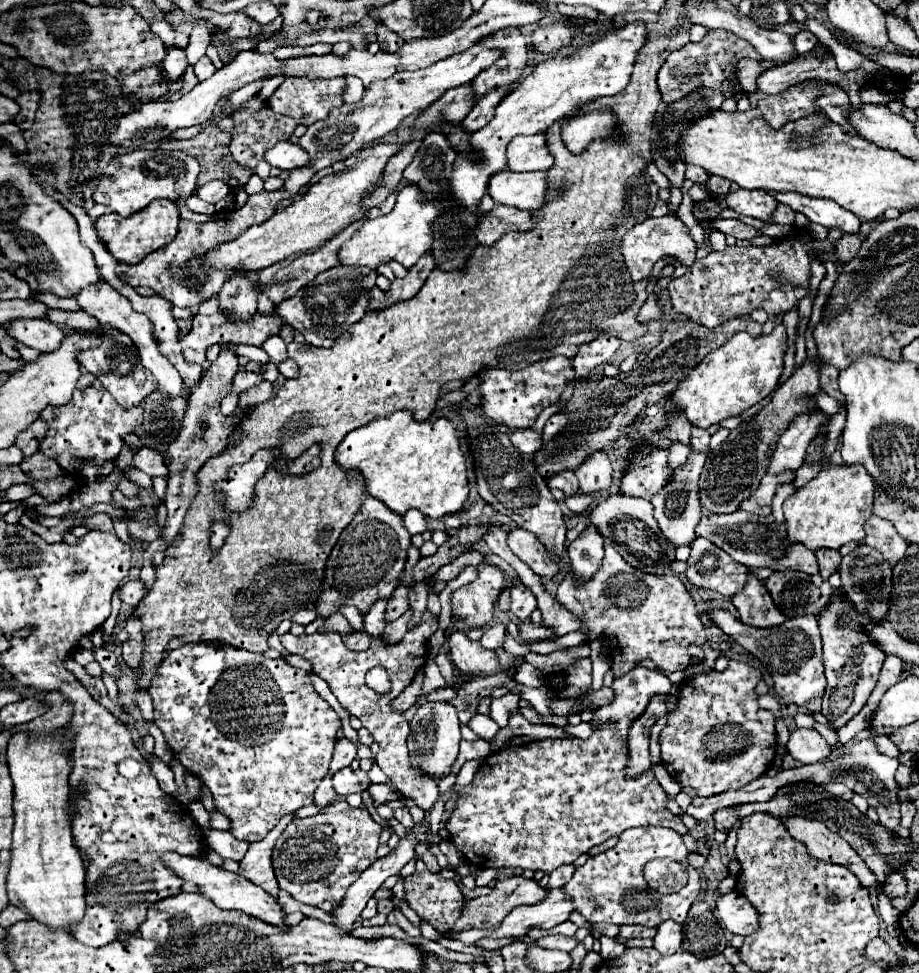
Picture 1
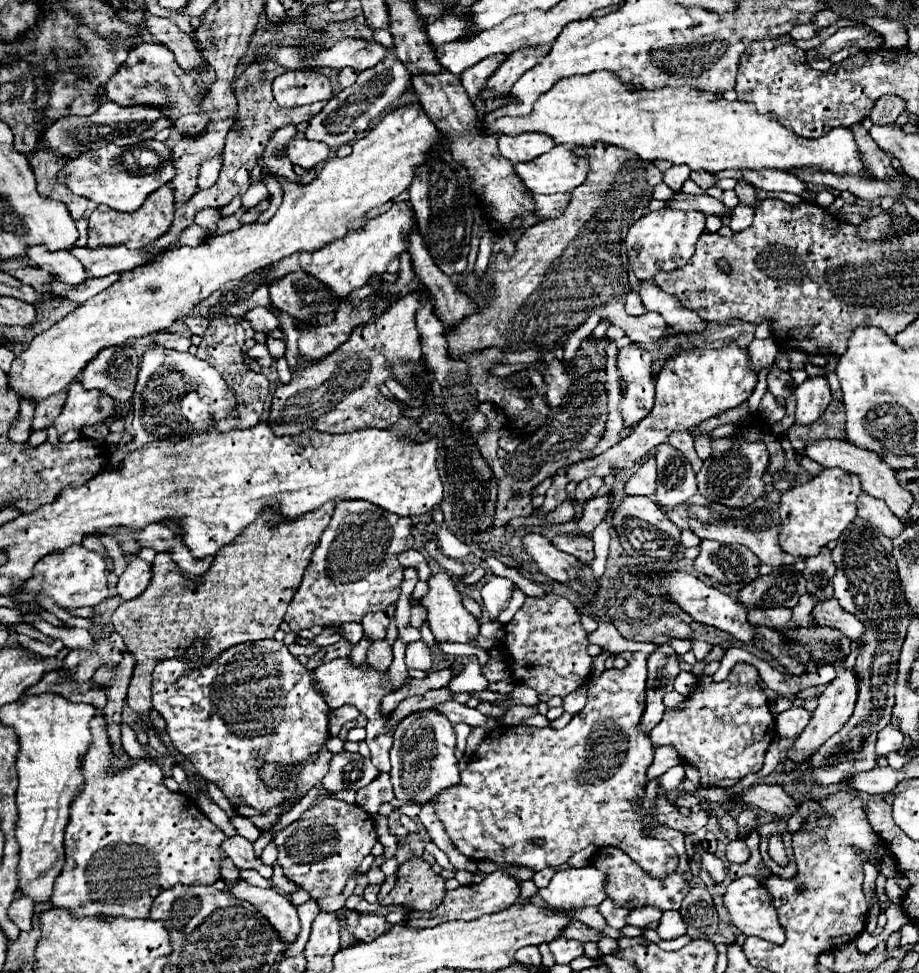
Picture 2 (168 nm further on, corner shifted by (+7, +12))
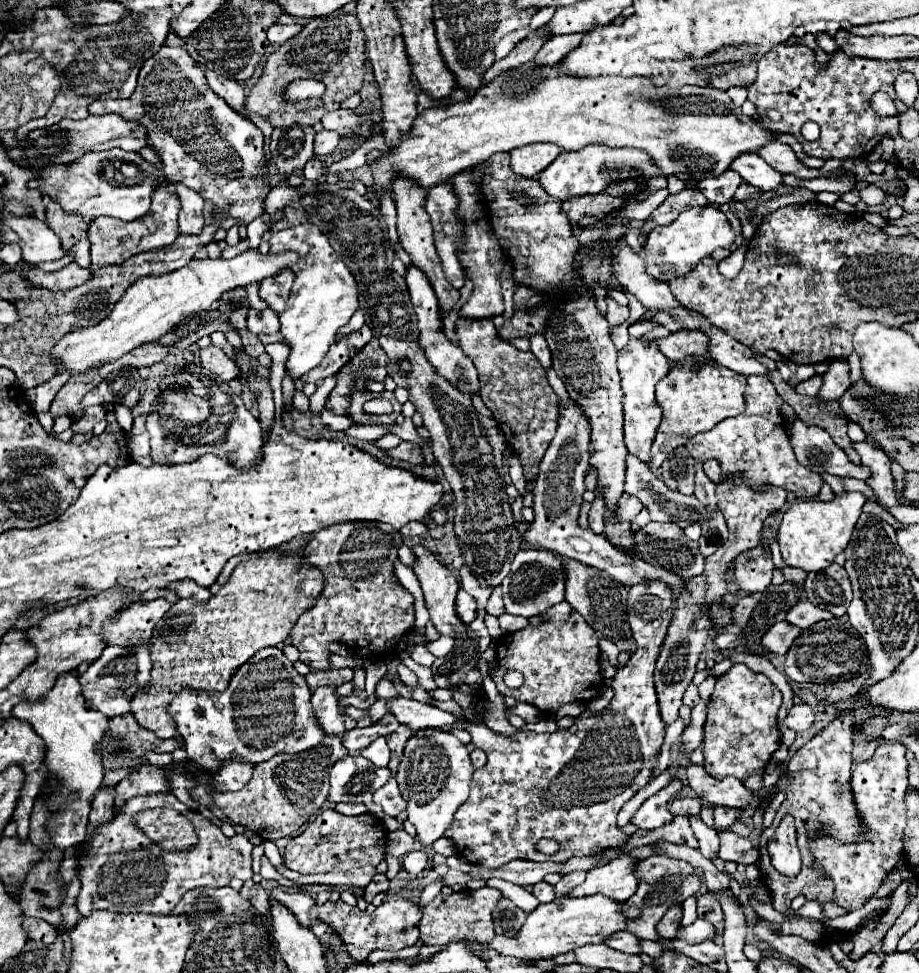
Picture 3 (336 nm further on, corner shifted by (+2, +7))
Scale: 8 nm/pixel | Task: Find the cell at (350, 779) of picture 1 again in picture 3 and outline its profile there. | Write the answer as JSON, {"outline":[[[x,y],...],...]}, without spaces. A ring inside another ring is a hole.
{"outline":[[[346,755],[336,761],[330,771],[330,803],[364,803],[372,805],[372,795],[390,779],[388,769],[376,767],[372,761]]]}

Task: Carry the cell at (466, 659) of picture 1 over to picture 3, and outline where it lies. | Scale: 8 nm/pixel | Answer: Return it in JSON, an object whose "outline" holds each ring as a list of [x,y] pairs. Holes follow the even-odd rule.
{"outline":[[[416,545],[412,553],[416,557],[414,573],[422,587],[430,621],[436,625],[440,635],[462,635],[466,631],[466,625],[454,613],[454,601],[458,593],[456,577],[436,559],[430,549]]]}

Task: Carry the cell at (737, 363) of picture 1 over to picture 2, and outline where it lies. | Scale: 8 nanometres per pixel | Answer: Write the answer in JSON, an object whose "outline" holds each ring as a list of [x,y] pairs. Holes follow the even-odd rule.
{"outline":[[[729,342],[723,348],[699,348],[697,352],[683,352],[667,358],[661,372],[657,374],[657,396],[649,416],[645,416],[633,428],[633,432],[617,446],[609,448],[607,452],[595,458],[585,458],[575,464],[569,464],[567,480],[581,482],[585,476],[603,478],[613,466],[619,470],[631,468],[641,456],[665,442],[669,432],[689,430],[711,416],[717,416],[729,408],[743,404],[751,396],[759,378],[759,374],[747,362],[749,350],[741,348],[737,342]]]}

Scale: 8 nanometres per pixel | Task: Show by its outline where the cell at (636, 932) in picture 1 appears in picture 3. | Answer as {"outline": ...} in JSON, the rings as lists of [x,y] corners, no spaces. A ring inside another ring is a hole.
{"outline":[[[676,905],[676,907],[668,909],[666,915],[662,917],[662,921],[658,923],[658,933],[666,939],[674,939],[676,931],[680,927],[680,921],[682,921],[682,907],[678,909],[678,905]]]}

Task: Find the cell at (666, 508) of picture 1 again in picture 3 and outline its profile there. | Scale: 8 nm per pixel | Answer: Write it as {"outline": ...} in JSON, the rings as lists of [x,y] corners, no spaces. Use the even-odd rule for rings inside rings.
{"outline":[[[686,447],[674,449],[662,463],[660,471],[662,471],[662,481],[670,489],[680,491],[684,495],[692,495],[696,469],[694,469],[694,459]]]}

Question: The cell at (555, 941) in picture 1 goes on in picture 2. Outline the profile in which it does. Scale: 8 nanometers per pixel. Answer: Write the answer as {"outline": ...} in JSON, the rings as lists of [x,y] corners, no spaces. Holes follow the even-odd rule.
{"outline":[[[573,920],[573,922],[569,922],[569,924],[561,930],[561,936],[573,938],[573,940],[579,940],[579,942],[587,942],[587,940],[597,942],[597,940],[601,938],[601,930],[589,928],[587,924],[583,924],[583,922],[579,922],[579,920]]]}

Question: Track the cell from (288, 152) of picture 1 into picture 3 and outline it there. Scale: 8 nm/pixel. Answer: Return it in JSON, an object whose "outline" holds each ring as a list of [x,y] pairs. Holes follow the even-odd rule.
{"outline":[[[312,157],[312,159],[306,163],[306,167],[304,167],[304,177],[306,177],[308,181],[316,181],[316,179],[320,179],[322,175],[324,175],[322,163],[320,163],[316,157]]]}

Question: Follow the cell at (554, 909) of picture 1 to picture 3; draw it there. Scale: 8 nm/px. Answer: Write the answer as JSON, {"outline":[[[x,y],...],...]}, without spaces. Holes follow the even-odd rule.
{"outline":[[[622,855],[616,857],[614,861],[594,867],[588,871],[588,877],[582,885],[574,887],[572,895],[574,897],[584,897],[584,895],[596,895],[602,893],[606,897],[614,897],[618,901],[630,899],[636,889],[638,889],[638,877],[634,875],[634,867],[640,863],[638,857],[632,855]]]}

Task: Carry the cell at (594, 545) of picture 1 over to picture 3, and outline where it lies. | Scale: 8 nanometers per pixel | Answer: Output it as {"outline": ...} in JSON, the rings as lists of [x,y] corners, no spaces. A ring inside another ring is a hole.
{"outline":[[[624,493],[618,503],[616,517],[618,517],[618,521],[634,521],[640,511],[642,511],[642,503],[638,501],[638,497]]]}

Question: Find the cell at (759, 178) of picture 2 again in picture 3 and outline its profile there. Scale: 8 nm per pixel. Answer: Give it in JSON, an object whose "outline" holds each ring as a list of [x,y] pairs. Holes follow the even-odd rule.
{"outline":[[[742,153],[742,157],[734,159],[730,169],[740,173],[748,185],[758,187],[760,191],[770,191],[782,185],[782,175],[776,169],[770,169],[758,153]]]}

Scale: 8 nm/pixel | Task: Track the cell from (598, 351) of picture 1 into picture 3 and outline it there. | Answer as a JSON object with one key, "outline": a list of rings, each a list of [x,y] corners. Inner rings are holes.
{"outline":[[[644,321],[644,323],[635,323],[631,325],[628,329],[630,337],[640,338],[642,335],[646,335],[648,331],[652,331],[656,327],[656,323],[652,321]]]}

